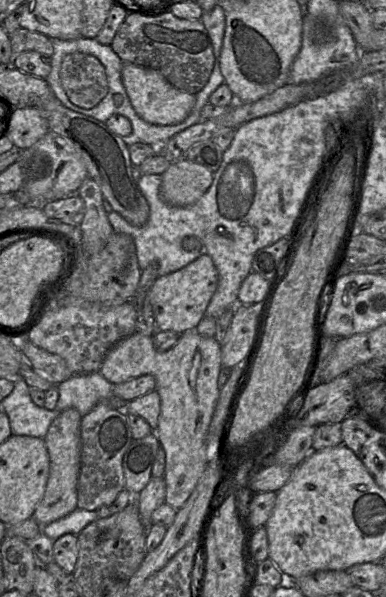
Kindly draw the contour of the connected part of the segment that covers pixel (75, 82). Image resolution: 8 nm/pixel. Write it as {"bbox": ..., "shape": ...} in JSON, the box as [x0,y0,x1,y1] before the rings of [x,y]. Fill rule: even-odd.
{"bbox":[60,53,108,109],"shape":[[[84,53],[65,56],[60,81],[69,100],[79,107],[91,109],[108,93],[106,70],[98,58]]]}

